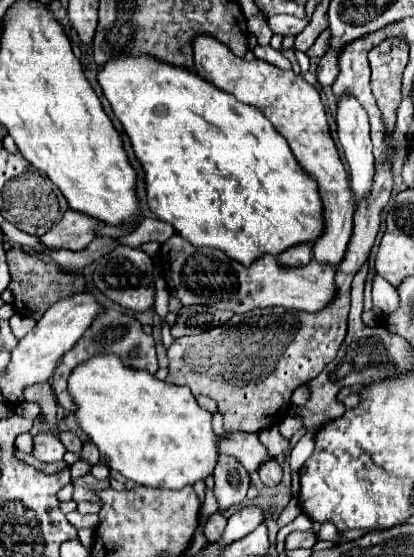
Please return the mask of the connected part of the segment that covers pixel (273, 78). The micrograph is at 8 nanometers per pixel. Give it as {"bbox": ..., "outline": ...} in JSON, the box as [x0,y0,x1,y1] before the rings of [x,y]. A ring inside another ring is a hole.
{"bbox":[194,35,354,265],"outline":[[[202,35],[194,43],[194,69],[196,73],[210,81],[220,91],[234,95],[242,103],[258,107],[274,125],[274,129],[288,141],[292,153],[296,155],[302,169],[318,183],[322,203],[324,203],[324,221],[326,229],[322,237],[314,243],[314,259],[322,263],[338,265],[344,259],[346,247],[352,237],[352,215],[354,215],[354,195],[350,187],[348,173],[338,157],[338,149],[330,137],[326,111],[320,99],[320,93],[314,85],[306,83],[302,75],[272,67],[264,61],[244,61],[232,51],[220,45],[220,41]]]}

